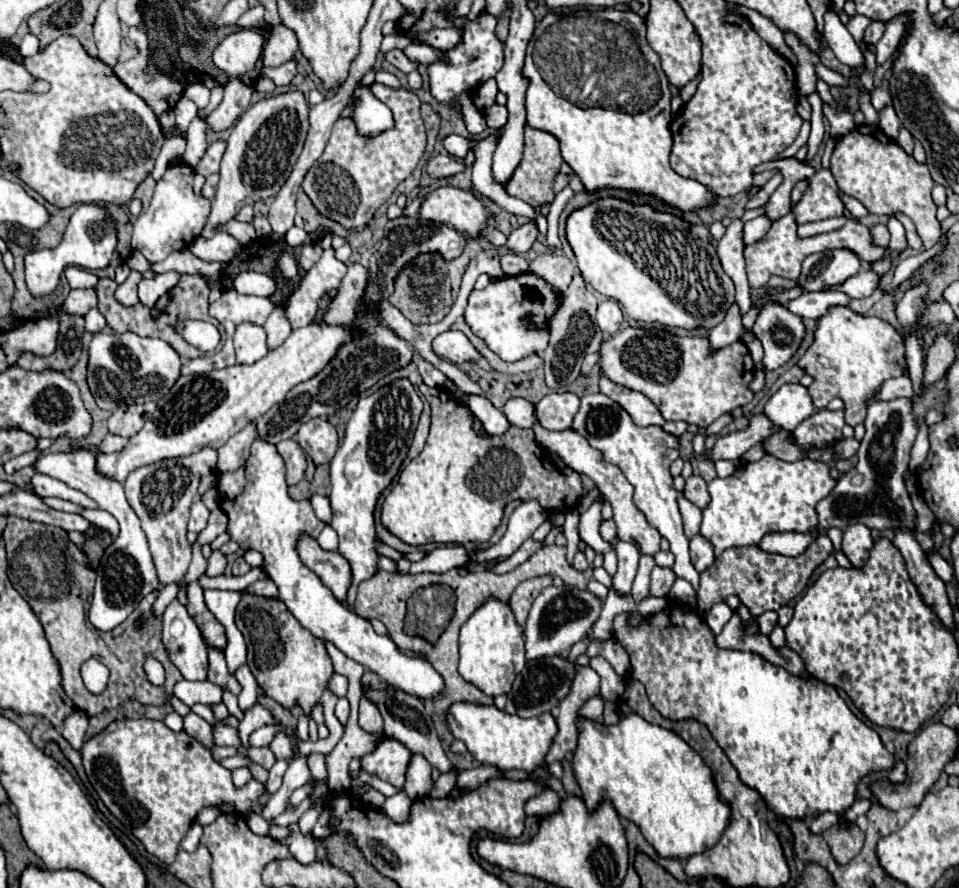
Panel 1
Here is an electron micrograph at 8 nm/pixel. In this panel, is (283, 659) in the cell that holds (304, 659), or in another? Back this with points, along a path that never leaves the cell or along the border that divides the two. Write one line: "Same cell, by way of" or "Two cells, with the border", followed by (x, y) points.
Same cell, by way of (294, 659)

